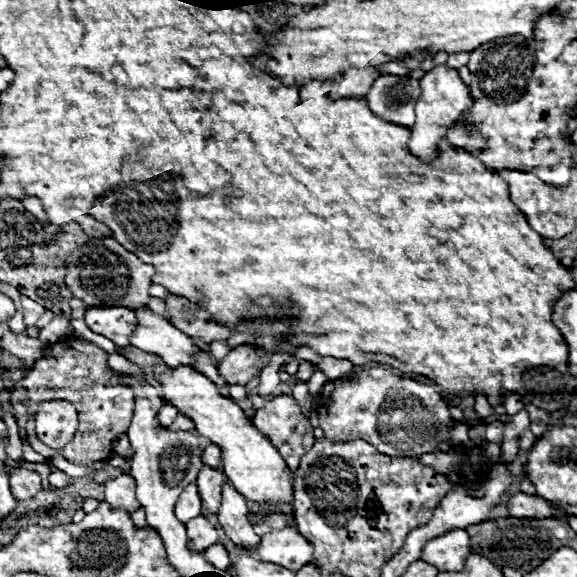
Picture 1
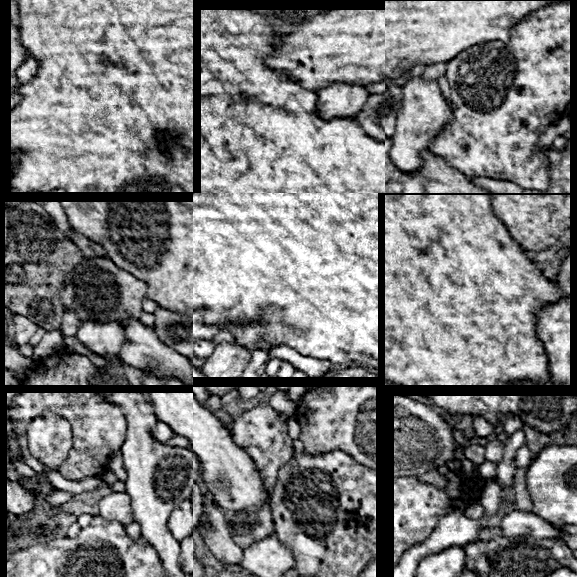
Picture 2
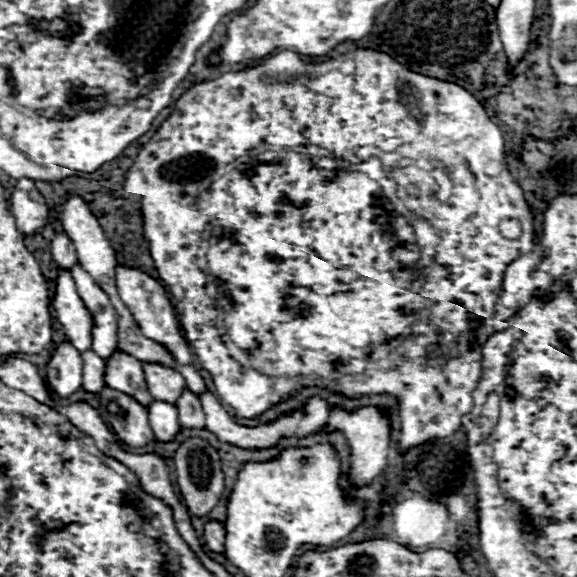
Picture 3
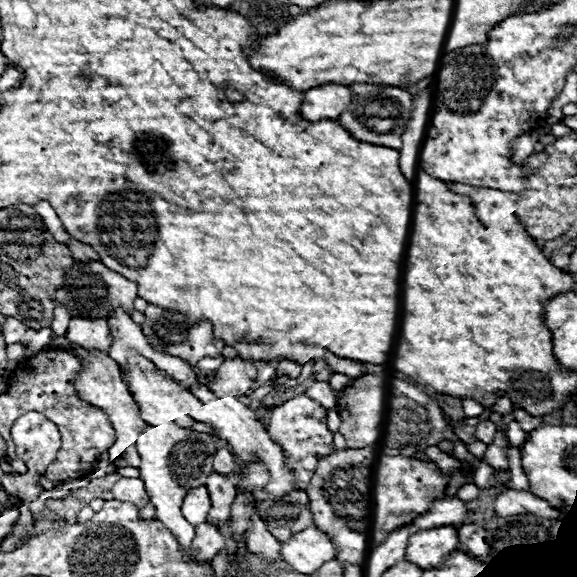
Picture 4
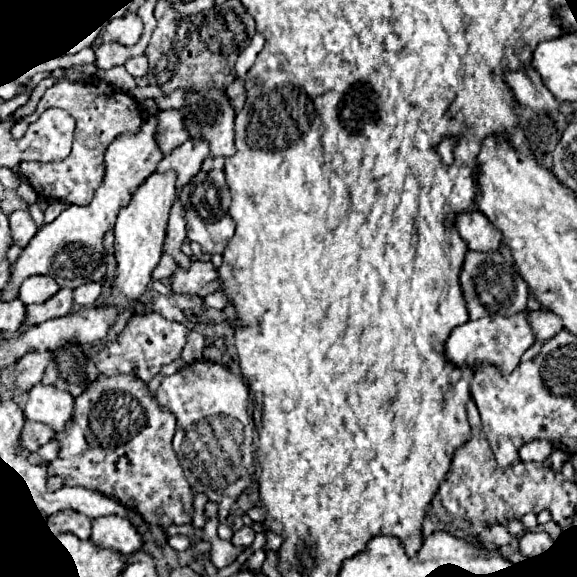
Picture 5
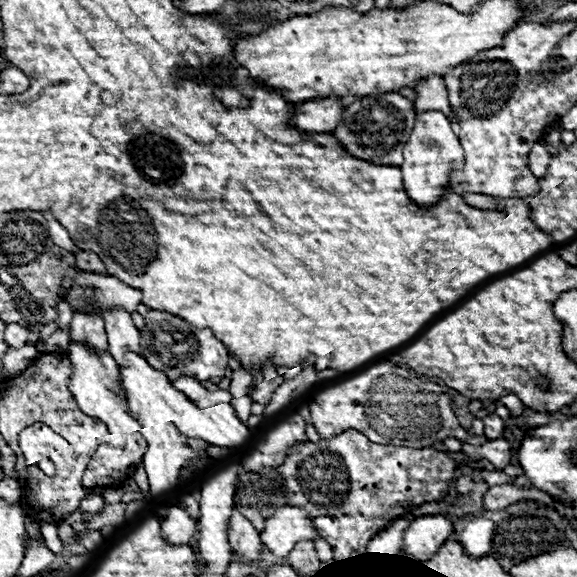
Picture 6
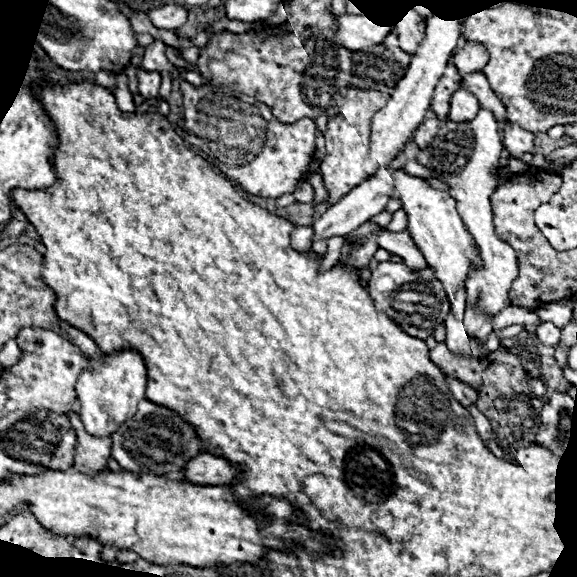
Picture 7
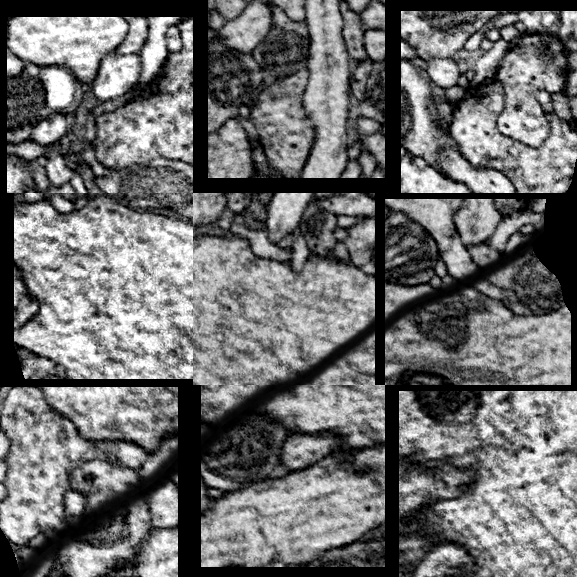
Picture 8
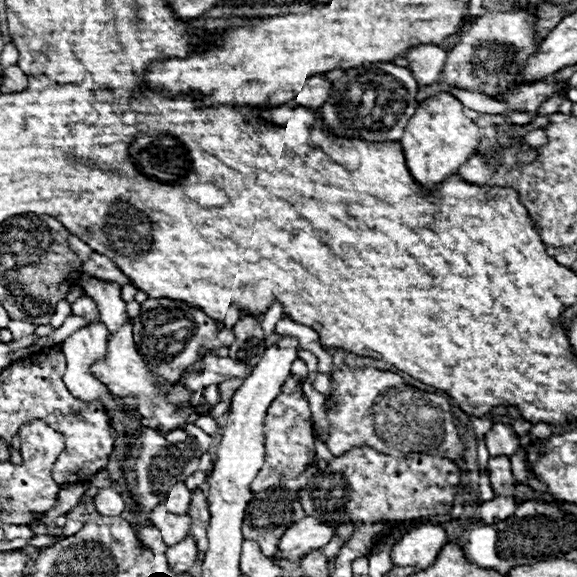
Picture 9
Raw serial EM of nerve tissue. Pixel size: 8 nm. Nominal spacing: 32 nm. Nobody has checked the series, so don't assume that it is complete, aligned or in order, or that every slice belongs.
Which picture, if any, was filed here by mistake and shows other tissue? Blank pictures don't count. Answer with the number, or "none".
3

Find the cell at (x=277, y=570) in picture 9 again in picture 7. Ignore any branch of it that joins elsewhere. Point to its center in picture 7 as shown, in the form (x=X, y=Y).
(x=410, y=25)

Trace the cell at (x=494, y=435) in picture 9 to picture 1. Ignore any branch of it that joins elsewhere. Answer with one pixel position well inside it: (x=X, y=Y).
(x=495, y=431)

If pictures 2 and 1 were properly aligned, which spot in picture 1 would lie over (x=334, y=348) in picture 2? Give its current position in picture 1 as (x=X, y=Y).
(x=353, y=348)

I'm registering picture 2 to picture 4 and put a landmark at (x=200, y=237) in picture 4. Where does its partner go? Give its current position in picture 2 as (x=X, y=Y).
(x=199, y=220)

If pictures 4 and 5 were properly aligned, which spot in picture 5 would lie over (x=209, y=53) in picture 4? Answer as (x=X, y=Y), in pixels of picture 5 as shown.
(x=471, y=110)

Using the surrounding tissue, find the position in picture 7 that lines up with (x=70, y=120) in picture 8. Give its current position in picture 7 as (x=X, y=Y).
(x=192, y=18)

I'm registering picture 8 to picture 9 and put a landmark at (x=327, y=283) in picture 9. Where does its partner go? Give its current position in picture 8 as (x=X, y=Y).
(x=252, y=305)

